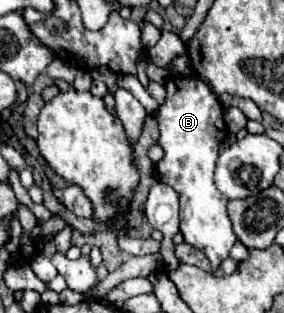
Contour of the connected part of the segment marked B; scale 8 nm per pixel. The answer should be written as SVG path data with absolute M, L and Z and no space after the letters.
M170 77L166 83L166 101L160 105L156 119L160 125L160 145L164 149L162 161L156 165L162 183L168 183L180 197L180 233L184 241L200 249L210 265L212 273L230 255L232 245L238 241L234 235L230 217L226 213L228 199L214 185L214 167L220 151L220 143L226 133L220 129L224 125L222 105L198 77Z

